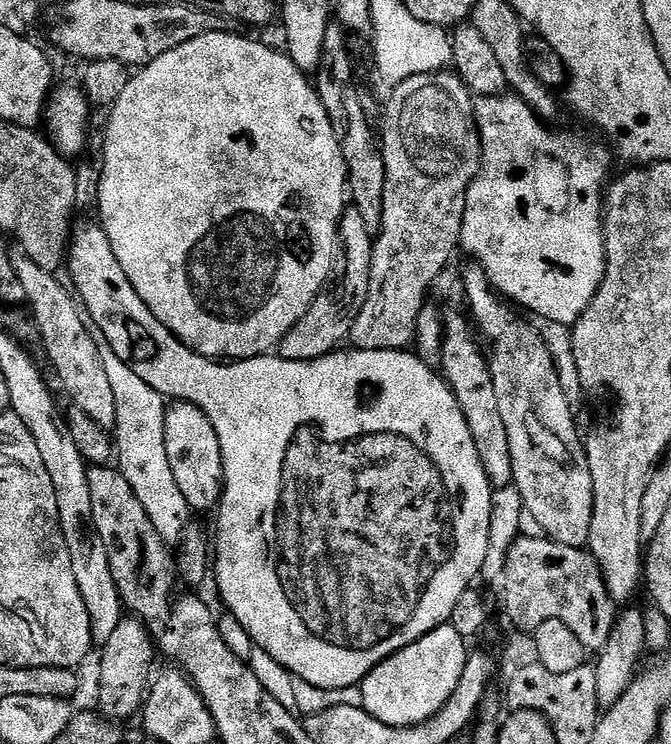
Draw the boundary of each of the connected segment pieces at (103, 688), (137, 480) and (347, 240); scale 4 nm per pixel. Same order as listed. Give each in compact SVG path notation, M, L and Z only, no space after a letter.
M135 618L121 619L114 634L103 641L104 653L100 656L100 708L105 717L121 722L127 716L141 711L150 687L152 659L157 659L158 649L152 643L151 631Z
M85 315L84 321L86 330L90 330L90 338L94 338L94 346L98 346L98 350L102 354L102 366L106 366L106 375L110 377L110 386L114 390L114 406L116 407L114 452L118 457L118 470L124 475L126 482L130 482L134 494L138 494L138 502L142 502L146 514L150 514L150 522L154 522L154 530L158 530L158 534L164 539L165 544L179 545L180 540L184 537L184 531L188 529L190 523L190 509L186 498L182 498L182 490L178 490L178 482L174 482L174 470L170 470L170 458L166 454L165 397L160 396L158 390L154 390L154 386L146 386L146 382L142 382L142 378L138 378L138 374L134 374L134 370L130 370L130 366L126 366L126 362L122 362L122 358L118 358L118 354L114 354L110 342L106 342L106 334L102 334L102 330L98 330L94 318Z
M345 207L338 233L338 271L331 277L324 291L314 298L306 314L302 314L300 321L280 339L278 354L281 358L294 362L317 360L337 351L343 345L340 343L343 340L345 343L351 337L354 318L358 318L370 290L373 239L373 233L366 230L366 222L362 222L362 214L358 214L356 207Z

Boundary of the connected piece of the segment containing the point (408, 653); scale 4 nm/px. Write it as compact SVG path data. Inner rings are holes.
M451 623L434 629L370 670L368 677L359 685L363 708L378 718L378 722L386 722L386 726L410 726L426 722L426 718L438 714L446 698L454 694L454 686L458 686L458 678L462 678L462 666L466 666L469 651L462 634L458 634Z

